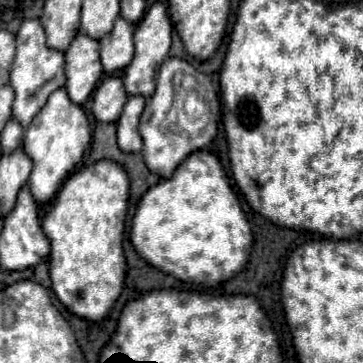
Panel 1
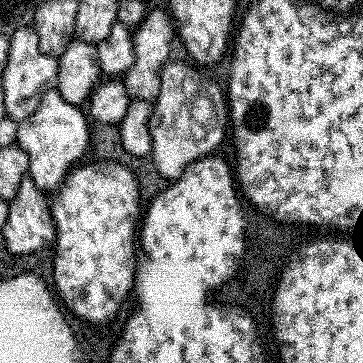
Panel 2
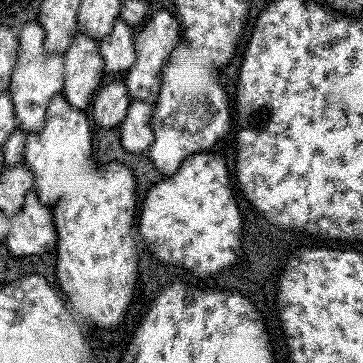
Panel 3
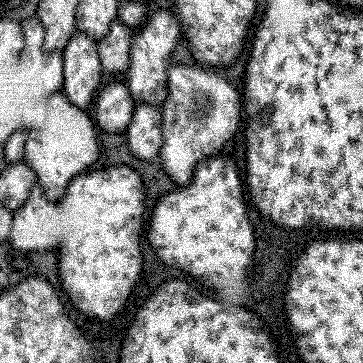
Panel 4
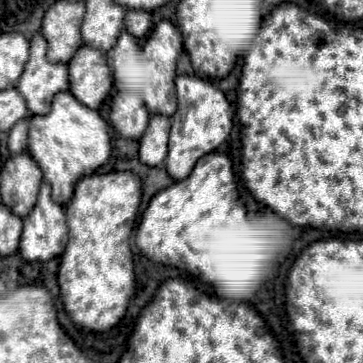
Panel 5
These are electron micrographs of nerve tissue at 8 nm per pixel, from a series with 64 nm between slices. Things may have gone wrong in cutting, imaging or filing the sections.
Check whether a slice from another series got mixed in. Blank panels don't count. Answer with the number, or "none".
none

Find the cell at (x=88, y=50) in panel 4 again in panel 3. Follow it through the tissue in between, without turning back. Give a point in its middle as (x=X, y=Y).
(x=83, y=69)

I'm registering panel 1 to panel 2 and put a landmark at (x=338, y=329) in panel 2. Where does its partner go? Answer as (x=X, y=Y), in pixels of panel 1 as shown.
(x=351, y=312)

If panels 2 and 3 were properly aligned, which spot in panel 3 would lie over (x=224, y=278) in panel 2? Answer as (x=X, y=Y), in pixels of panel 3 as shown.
(x=221, y=264)

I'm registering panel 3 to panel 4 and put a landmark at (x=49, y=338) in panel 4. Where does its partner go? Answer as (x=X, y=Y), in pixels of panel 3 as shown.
(x=51, y=330)

